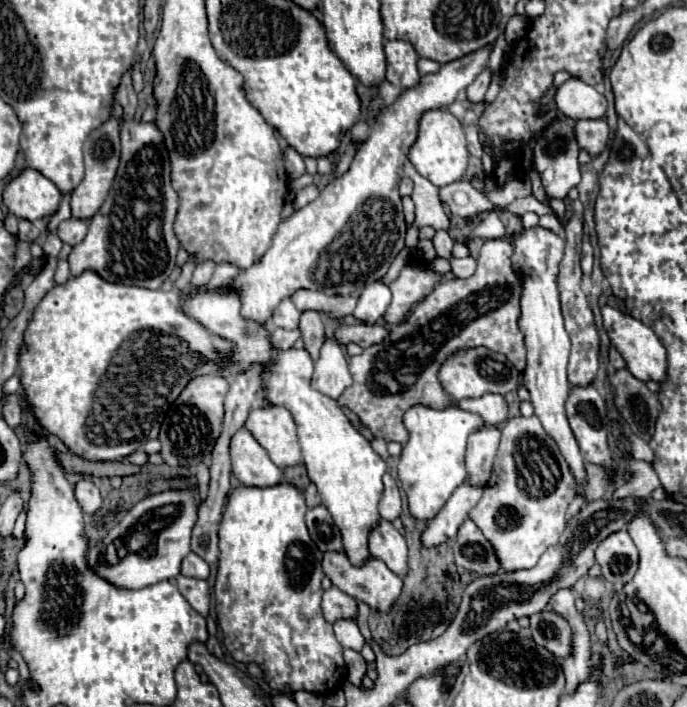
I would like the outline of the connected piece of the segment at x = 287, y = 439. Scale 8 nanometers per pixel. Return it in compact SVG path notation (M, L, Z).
M261 406L249 412L245 428L267 450L273 464L285 468L301 464L301 448L297 442L297 428L291 414L279 406Z

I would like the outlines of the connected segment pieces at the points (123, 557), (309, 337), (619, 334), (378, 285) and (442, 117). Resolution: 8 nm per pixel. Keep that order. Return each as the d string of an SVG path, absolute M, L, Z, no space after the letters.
M169 490L147 496L107 532L103 544L87 552L87 564L103 580L117 584L117 588L139 590L159 580L171 580L179 574L181 560L191 552L189 540L195 520L197 504L191 490Z
M305 310L301 312L301 338L305 342L305 350L313 356L313 360L317 360L319 356L319 348L325 340L325 330L323 330L323 322L317 310Z
M603 306L601 314L603 314L603 326L605 326L613 346L625 358L629 372L643 382L649 382L649 380L665 382L665 378L667 378L667 352L665 352L665 346L661 344L661 340L657 338L657 334L649 326L645 326L643 322L635 320L629 314L623 314L617 308Z
M379 280L373 284L367 284L365 290L359 296L357 308L353 310L353 316L365 324L375 324L391 304L391 290Z
M445 108L429 110L419 120L419 132L415 144L409 148L409 160L415 166L415 170L425 176L435 186L445 186L451 182L457 182L465 176L467 170L467 140L463 126L459 120Z

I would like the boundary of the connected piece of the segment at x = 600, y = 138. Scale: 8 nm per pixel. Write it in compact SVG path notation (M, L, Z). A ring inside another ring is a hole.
M577 120L575 122L575 134L577 142L583 150L587 150L591 156L597 156L607 146L609 138L609 126L607 120Z

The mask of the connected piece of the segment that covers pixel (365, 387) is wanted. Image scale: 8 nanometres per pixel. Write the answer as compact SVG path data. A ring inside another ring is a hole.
M487 240L487 242L483 244L481 252L479 252L477 270L475 270L475 274L473 274L471 278L465 278L465 280L453 278L453 280L447 280L447 282L437 284L429 296L425 296L421 302L417 302L417 304L413 306L413 310L409 312L409 316L407 316L403 322L391 326L389 336L387 336L381 344L373 344L373 346L365 348L359 356L351 356L351 358L349 358L349 372L351 372L351 376L353 376L353 384L351 384L351 388L347 388L347 390L339 396L337 402L339 402L341 406L347 406L351 412L355 412L355 414L361 418L361 422L373 432L375 438L383 438L385 442L399 442L399 444L405 444L405 442L409 440L409 432L407 432L407 428L403 426L403 414L405 414L411 406L423 404L423 406L431 406L431 408L449 408L449 406L453 404L453 400L449 398L449 394L441 388L441 382L437 380L437 372L441 370L441 364L443 364L449 356L453 356L453 354L457 354L457 352L461 352L461 350L469 350L469 348L479 348L479 346L483 346L483 348L489 348L489 350L493 350L493 352L505 354L507 360L511 360L513 366L515 366L519 372L525 370L523 334L521 334L521 330L519 330L519 326L517 326L517 318L519 318L519 296L521 296L521 274L515 272L513 266L511 266L511 252L513 252L513 248L511 248L511 244L509 244L507 240Z

